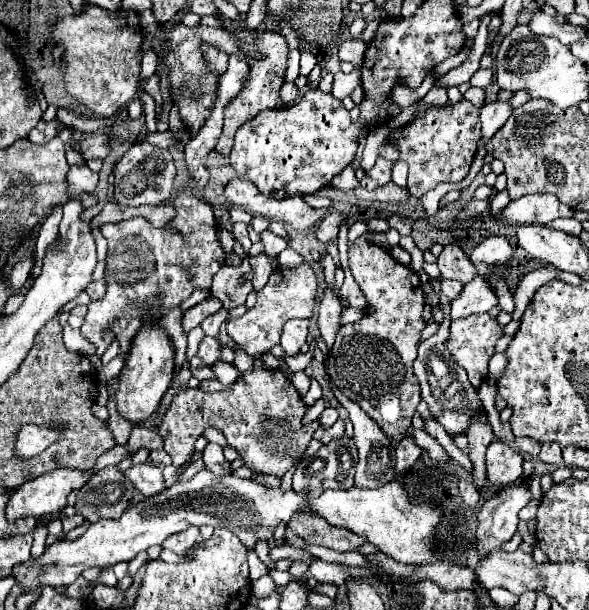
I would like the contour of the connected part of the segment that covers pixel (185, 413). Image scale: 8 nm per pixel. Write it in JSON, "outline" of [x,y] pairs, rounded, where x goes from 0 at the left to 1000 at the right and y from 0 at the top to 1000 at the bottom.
{"outline":[[[430,587],[430,607],[406,610],[402,623],[385,639],[307,639],[294,652],[270,711],[280,718],[277,738],[294,751],[294,764],[307,764],[331,741],[331,721],[351,698],[362,698],[382,711],[385,728],[402,738],[419,767],[426,767],[433,777],[477,784],[491,767],[511,757],[535,705],[545,698],[542,685],[528,695],[518,695],[518,675],[521,666],[494,623],[474,603],[450,603],[443,587]]]}

